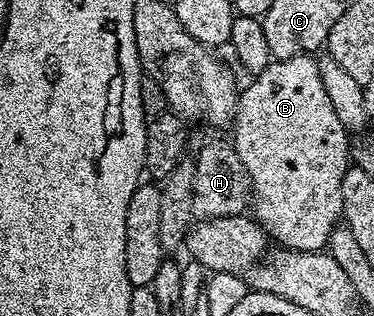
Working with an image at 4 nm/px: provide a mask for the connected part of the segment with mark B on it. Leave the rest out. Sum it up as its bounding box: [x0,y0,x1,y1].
[232,55,351,252]

